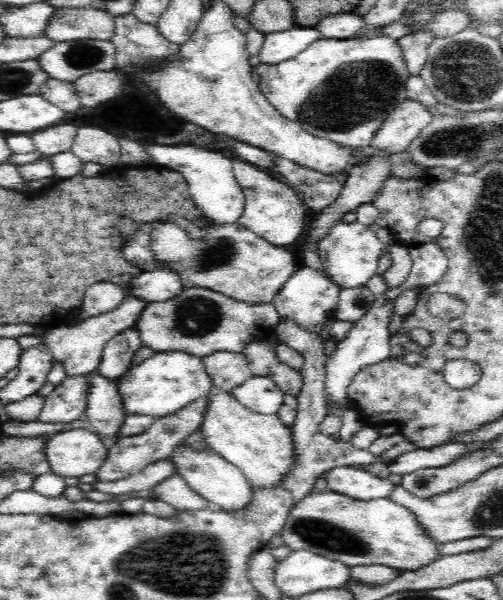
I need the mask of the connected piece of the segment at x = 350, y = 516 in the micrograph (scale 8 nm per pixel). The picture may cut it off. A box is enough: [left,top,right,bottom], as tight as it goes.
[282,490,442,572]

